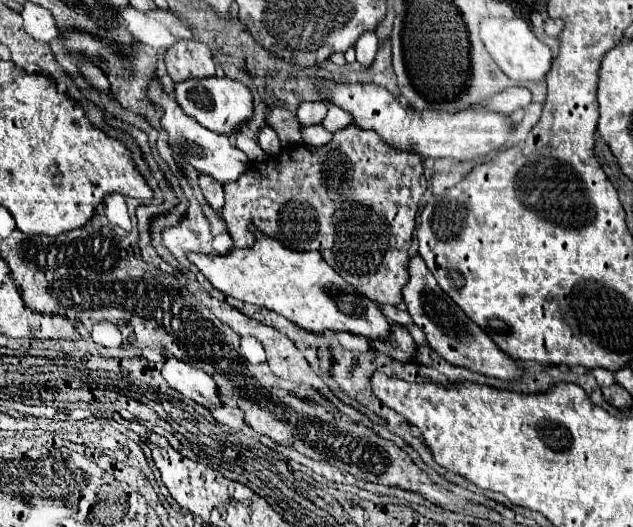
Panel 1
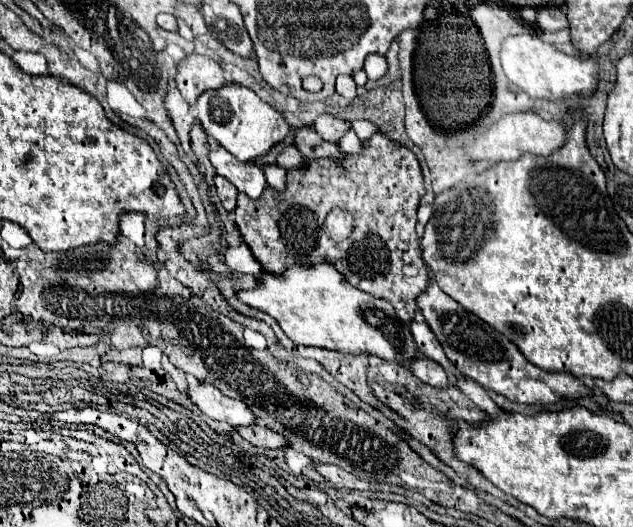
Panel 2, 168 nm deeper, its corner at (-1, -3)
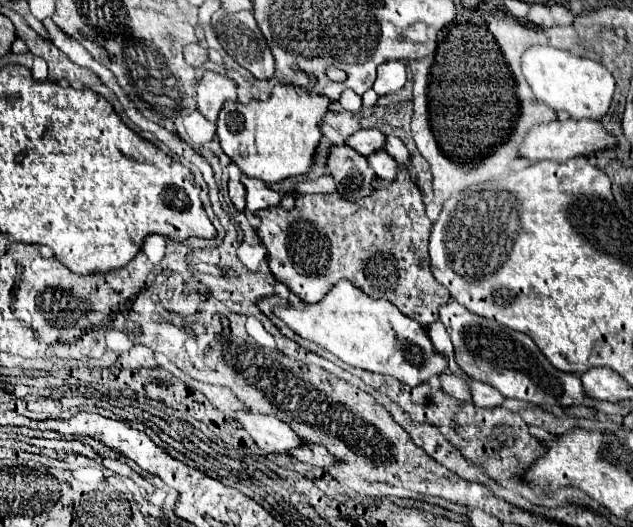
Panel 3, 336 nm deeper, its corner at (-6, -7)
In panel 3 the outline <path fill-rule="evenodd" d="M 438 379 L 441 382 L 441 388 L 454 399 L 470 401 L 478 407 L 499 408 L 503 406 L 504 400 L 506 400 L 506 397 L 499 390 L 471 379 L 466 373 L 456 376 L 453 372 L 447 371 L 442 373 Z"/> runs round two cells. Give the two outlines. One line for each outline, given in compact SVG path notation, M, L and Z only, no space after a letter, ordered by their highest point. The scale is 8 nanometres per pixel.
M447 371L442 373L438 379L441 382L441 388L454 399L470 401L470 403L473 403L470 386L468 385L468 382L465 382L463 377L456 376L453 372Z
M462 373L461 377L470 386L474 405L489 409L503 406L506 397L499 390L495 390L492 386L483 384L478 380L471 379L466 373Z

